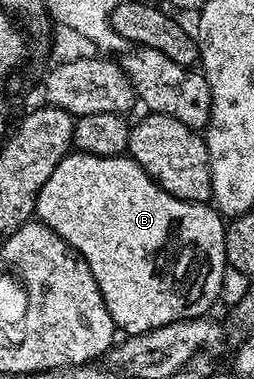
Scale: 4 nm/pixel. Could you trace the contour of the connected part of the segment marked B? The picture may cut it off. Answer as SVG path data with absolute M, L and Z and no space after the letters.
M71 151L63 156L62 161L52 170L48 182L38 191L36 201L36 216L41 223L56 233L65 243L90 268L90 275L93 283L100 291L100 299L106 303L106 308L110 311L110 317L115 322L126 320L126 332L135 336L141 332L147 332L160 326L168 326L172 322L181 320L197 320L205 317L206 311L214 304L214 299L218 296L218 291L222 288L222 271L227 271L225 258L225 232L227 225L223 217L209 203L191 202L189 200L178 200L172 194L168 194L164 189L154 182L148 173L143 170L136 161L129 155L121 156L93 156L87 152Z

